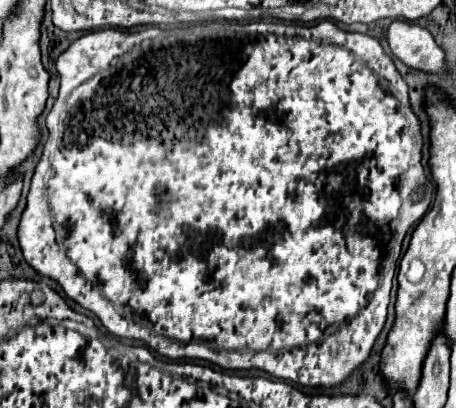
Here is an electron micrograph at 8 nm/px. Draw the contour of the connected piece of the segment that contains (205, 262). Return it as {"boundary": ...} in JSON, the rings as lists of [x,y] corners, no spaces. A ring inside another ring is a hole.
{"boundary":[[[252,21],[248,25],[230,25],[230,23],[208,23],[208,25],[192,25],[182,29],[160,29],[160,27],[144,27],[140,31],[120,31],[120,29],[100,29],[76,39],[56,61],[56,71],[60,75],[60,95],[52,113],[48,115],[48,141],[44,143],[44,153],[40,163],[36,165],[36,173],[32,177],[30,193],[26,199],[26,209],[20,217],[18,241],[24,253],[24,259],[40,273],[50,279],[56,279],[64,293],[80,303],[84,309],[98,315],[102,325],[126,339],[144,341],[152,351],[168,357],[168,359],[204,359],[222,369],[262,369],[274,377],[306,385],[306,387],[334,387],[342,383],[368,355],[370,349],[380,335],[386,323],[386,309],[390,301],[390,287],[396,269],[396,261],[400,257],[402,239],[406,231],[418,223],[430,209],[434,197],[434,183],[428,181],[426,172],[421,164],[422,141],[418,131],[418,119],[410,109],[408,103],[408,85],[404,83],[402,75],[394,67],[394,61],[384,53],[378,39],[362,33],[350,33],[336,27],[332,21],[320,21],[310,27],[302,25],[286,25],[286,23],[266,23],[266,21]],[[52,115],[58,115],[56,123],[52,125]]]}

